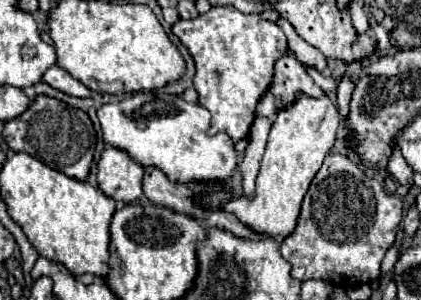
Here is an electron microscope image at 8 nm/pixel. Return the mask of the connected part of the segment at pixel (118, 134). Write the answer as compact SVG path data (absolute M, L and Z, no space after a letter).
M139 91L119 103L99 107L97 117L103 127L105 143L125 151L143 167L161 169L167 179L177 183L227 181L237 169L237 151L227 133L209 135L209 111L199 103L187 103L177 95Z

